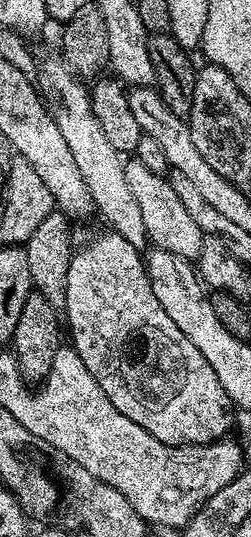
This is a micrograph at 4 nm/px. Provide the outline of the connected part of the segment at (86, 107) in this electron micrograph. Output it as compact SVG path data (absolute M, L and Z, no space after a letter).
M60 58L48 60L45 64L43 62L38 80L53 94L48 98L52 117L58 130L62 130L62 138L66 138L66 146L70 146L70 154L74 154L74 163L78 166L79 173L82 178L86 178L93 209L98 216L100 212L101 218L108 223L105 225L111 231L122 234L122 238L126 238L130 246L143 249L149 243L149 238L146 225L142 223L138 202L135 201L134 194L130 194L130 186L126 182L125 161L121 153L110 146L106 134L102 134L102 126L98 126L98 118L94 118L92 97L85 81L75 76Z

